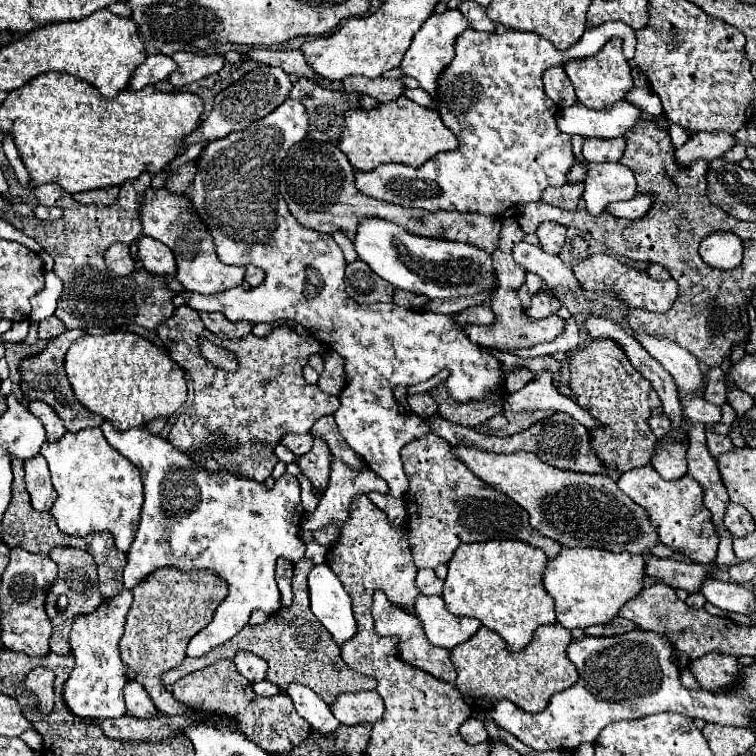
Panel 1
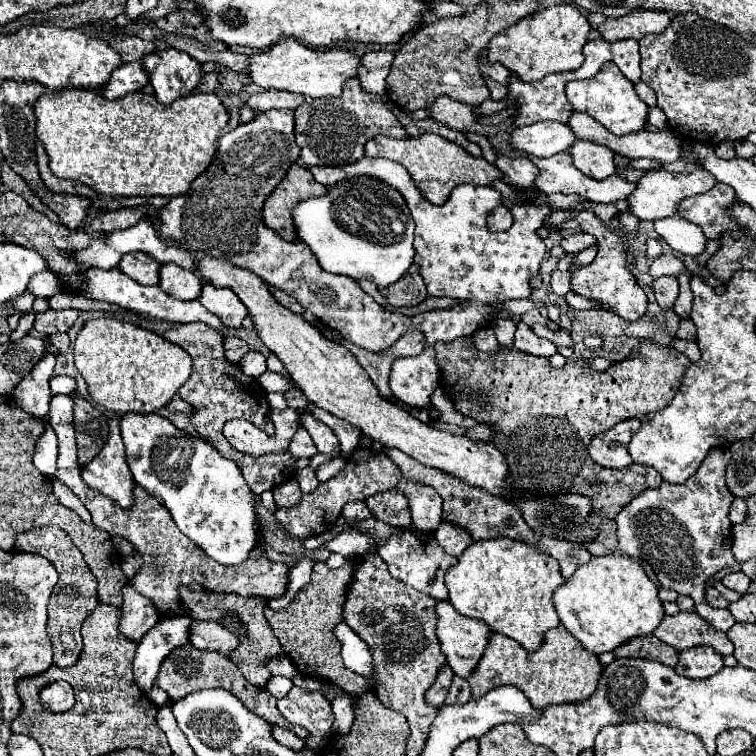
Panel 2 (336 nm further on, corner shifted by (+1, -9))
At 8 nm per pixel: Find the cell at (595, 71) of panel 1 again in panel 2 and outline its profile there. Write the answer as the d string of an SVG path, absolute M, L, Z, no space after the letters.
M607 62L599 74L591 80L581 80L581 82L567 82L567 98L573 106L575 112L585 112L591 118L595 118L599 124L603 124L611 134L615 136L625 136L631 132L639 132L647 124L647 114L649 106L637 96L633 82L629 82L617 66Z

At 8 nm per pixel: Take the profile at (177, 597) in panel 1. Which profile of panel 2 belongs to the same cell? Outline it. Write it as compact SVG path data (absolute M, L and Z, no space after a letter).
M273 726L273 736L277 738L277 742L281 742L283 746L291 748L291 750L301 750L305 746L305 740L297 738L291 730L285 730L285 728L277 728Z

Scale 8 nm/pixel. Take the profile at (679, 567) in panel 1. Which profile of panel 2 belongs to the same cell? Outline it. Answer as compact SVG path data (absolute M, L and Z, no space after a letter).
M707 586L707 594L705 594L705 598L707 598L707 602L711 604L711 606L715 606L715 608L727 608L729 606L729 602L727 600L723 600L723 596L717 592L717 588L715 586Z

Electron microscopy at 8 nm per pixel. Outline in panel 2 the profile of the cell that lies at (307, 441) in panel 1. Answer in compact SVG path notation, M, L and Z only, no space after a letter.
M301 426L295 436L291 438L289 442L289 452L295 456L295 458L311 458L317 454L317 448L309 436L309 432Z

